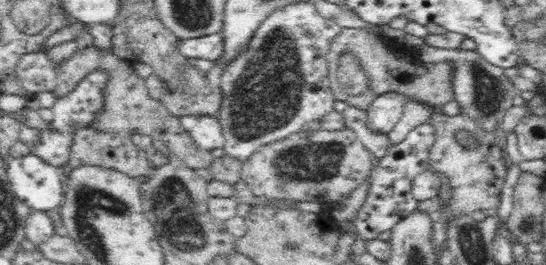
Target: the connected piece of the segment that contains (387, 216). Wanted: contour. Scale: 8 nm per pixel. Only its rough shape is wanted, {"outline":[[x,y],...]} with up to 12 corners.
{"outline":[[415,126],[369,173],[353,220],[374,239],[416,212],[434,127]]}

